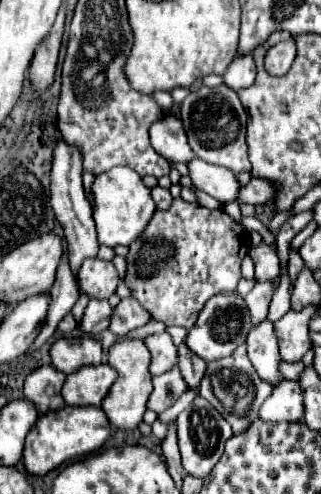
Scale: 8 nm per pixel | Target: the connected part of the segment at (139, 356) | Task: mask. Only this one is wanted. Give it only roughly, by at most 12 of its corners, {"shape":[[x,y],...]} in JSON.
{"shape":[[116,340],[108,364],[118,372],[102,410],[118,430],[132,430],[152,390],[150,350]]}

